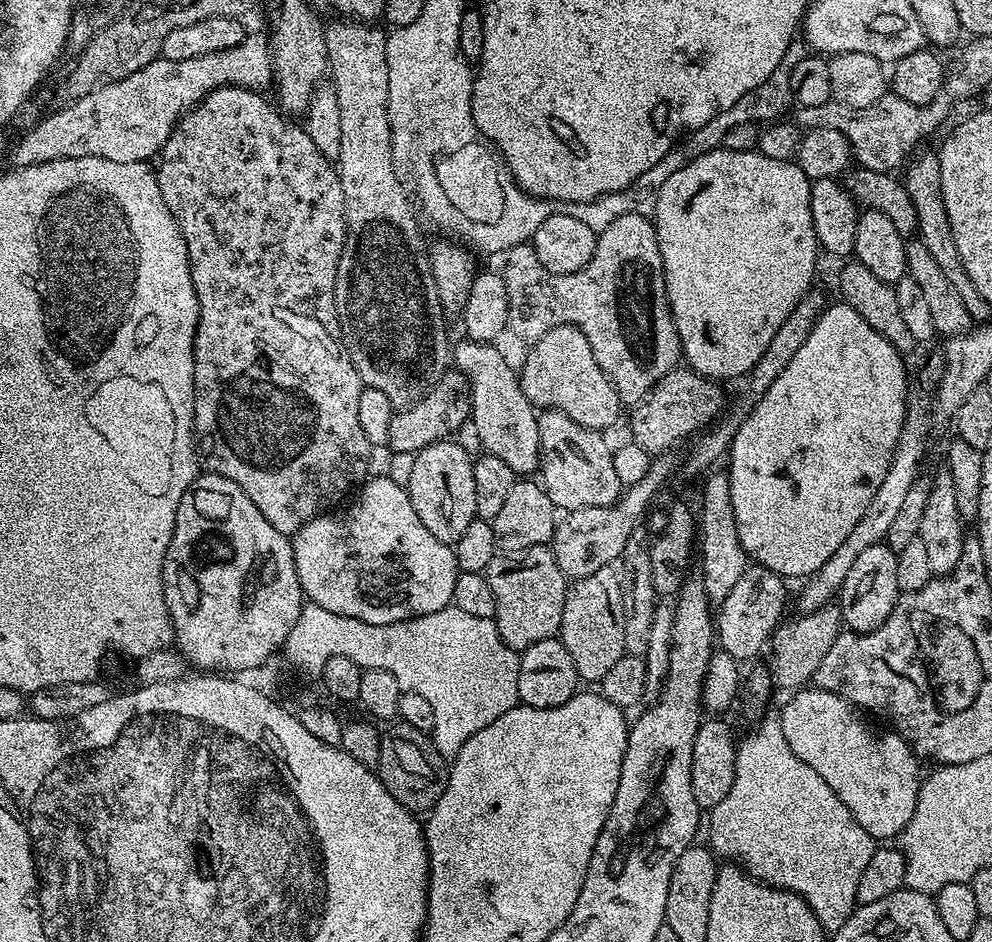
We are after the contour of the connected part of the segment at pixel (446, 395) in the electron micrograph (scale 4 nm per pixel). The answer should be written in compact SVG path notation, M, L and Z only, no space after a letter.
M456 370L447 371L442 378L411 407L393 413L387 447L406 456L415 454L436 441L449 439L471 415L471 401L460 398L460 388L465 387L464 376Z

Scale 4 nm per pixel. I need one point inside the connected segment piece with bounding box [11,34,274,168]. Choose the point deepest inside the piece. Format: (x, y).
(129, 120)

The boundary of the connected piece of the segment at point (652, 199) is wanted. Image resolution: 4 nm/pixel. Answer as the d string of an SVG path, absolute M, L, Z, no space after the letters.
M793 38L786 54L782 54L782 62L778 62L778 66L774 66L774 74L770 74L770 78L766 78L766 82L762 82L762 86L754 86L754 90L742 94L742 98L738 98L738 102L734 102L734 106L730 106L730 110L722 110L714 118L710 118L710 122L706 122L706 126L702 126L697 132L685 135L675 148L671 148L664 155L662 162L650 166L650 170L646 170L646 174L639 176L630 187L626 190L618 190L605 196L599 196L597 200L591 200L588 204L563 205L563 212L568 216L578 218L578 222L586 222L586 226L590 226L590 230L594 230L598 234L602 230L606 230L606 226L610 226L610 222L622 218L622 214L633 212L651 217L656 210L658 194L662 190L662 186L666 186L666 178L678 174L678 170L682 170L682 166L686 166L690 162L694 162L694 158L702 158L702 154L721 147L726 134L729 130L734 130L734 126L759 125L760 120L776 122L783 117L780 115L787 110L788 104L793 103L790 74L794 70L794 66L798 66L798 62L802 62L802 58L806 58L809 54L810 49L805 41L800 38Z

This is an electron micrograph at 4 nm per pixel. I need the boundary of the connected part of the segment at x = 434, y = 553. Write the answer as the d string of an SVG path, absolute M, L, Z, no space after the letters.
M374 476L359 485L356 501L345 512L332 510L316 516L291 537L298 582L305 597L322 606L322 610L330 610L330 614L342 614L371 624L393 624L449 607L458 571L453 545L438 542L438 538L422 526L422 518L418 518L414 502L410 502L407 487L401 481L399 484L388 476Z

